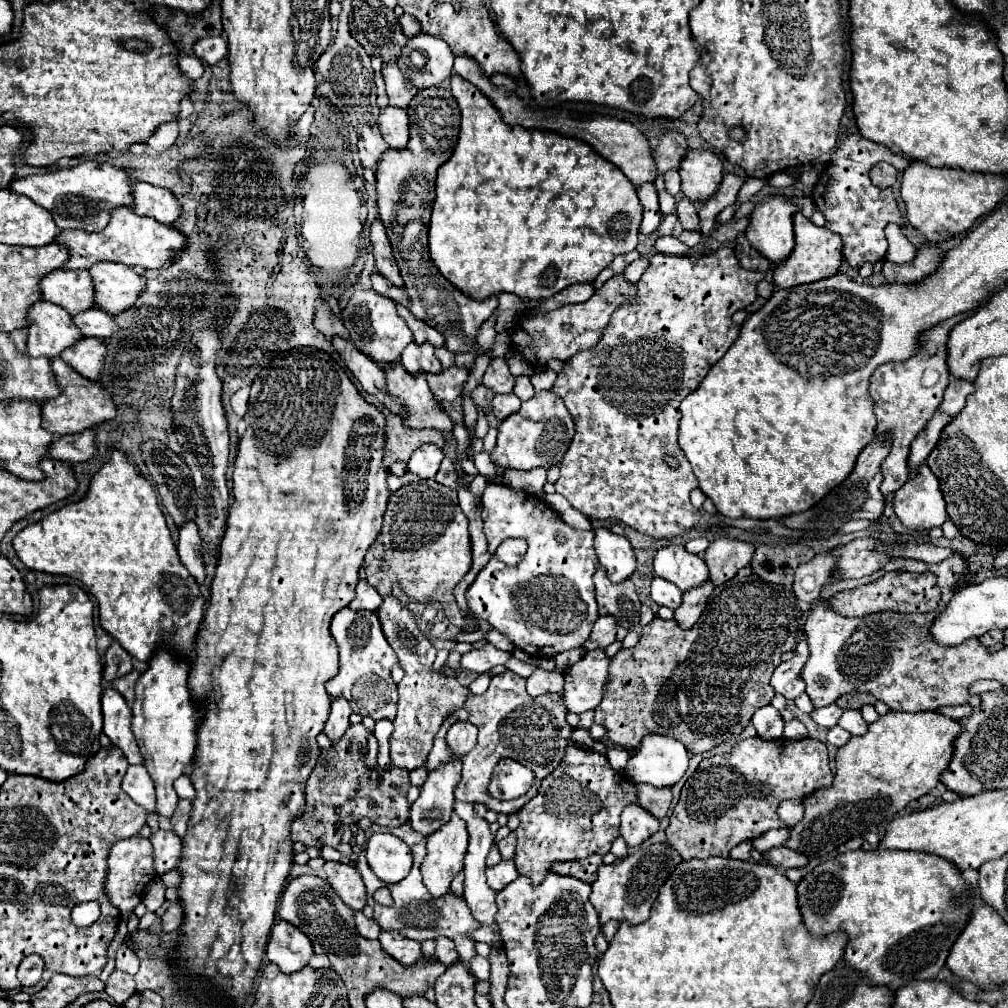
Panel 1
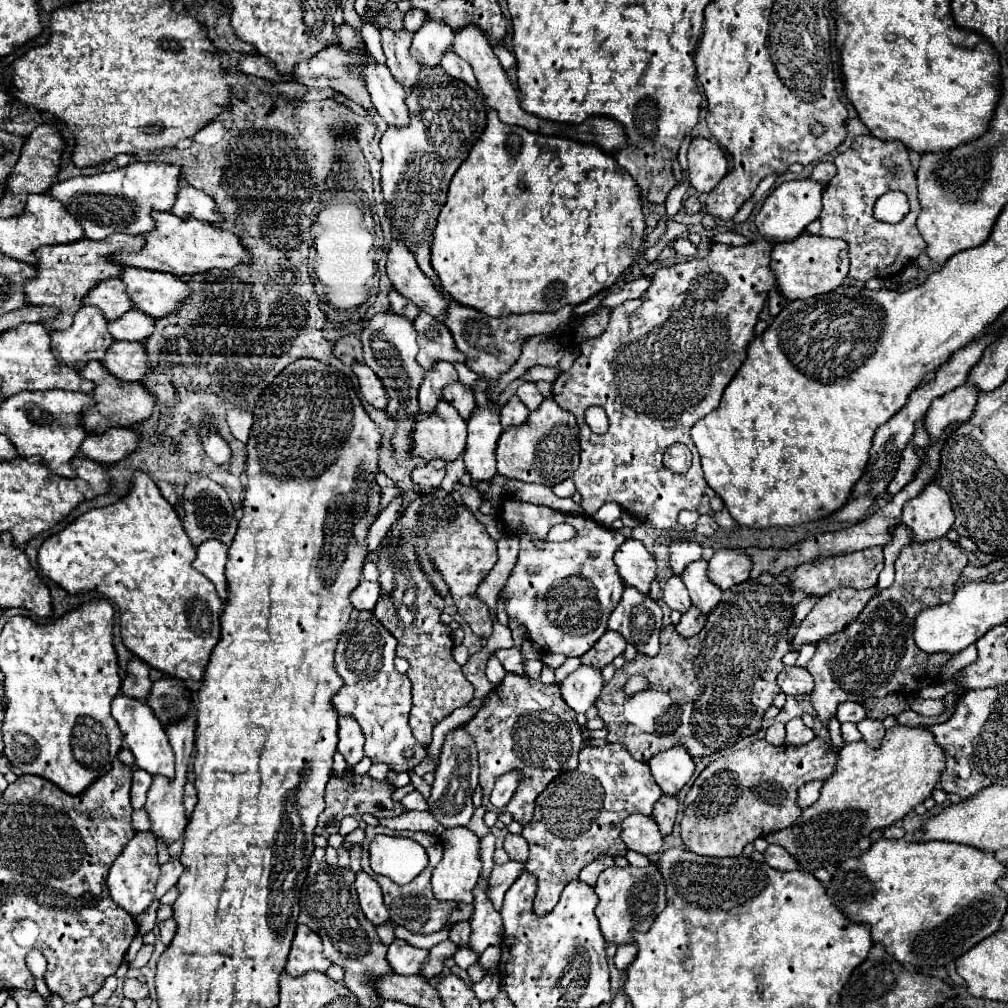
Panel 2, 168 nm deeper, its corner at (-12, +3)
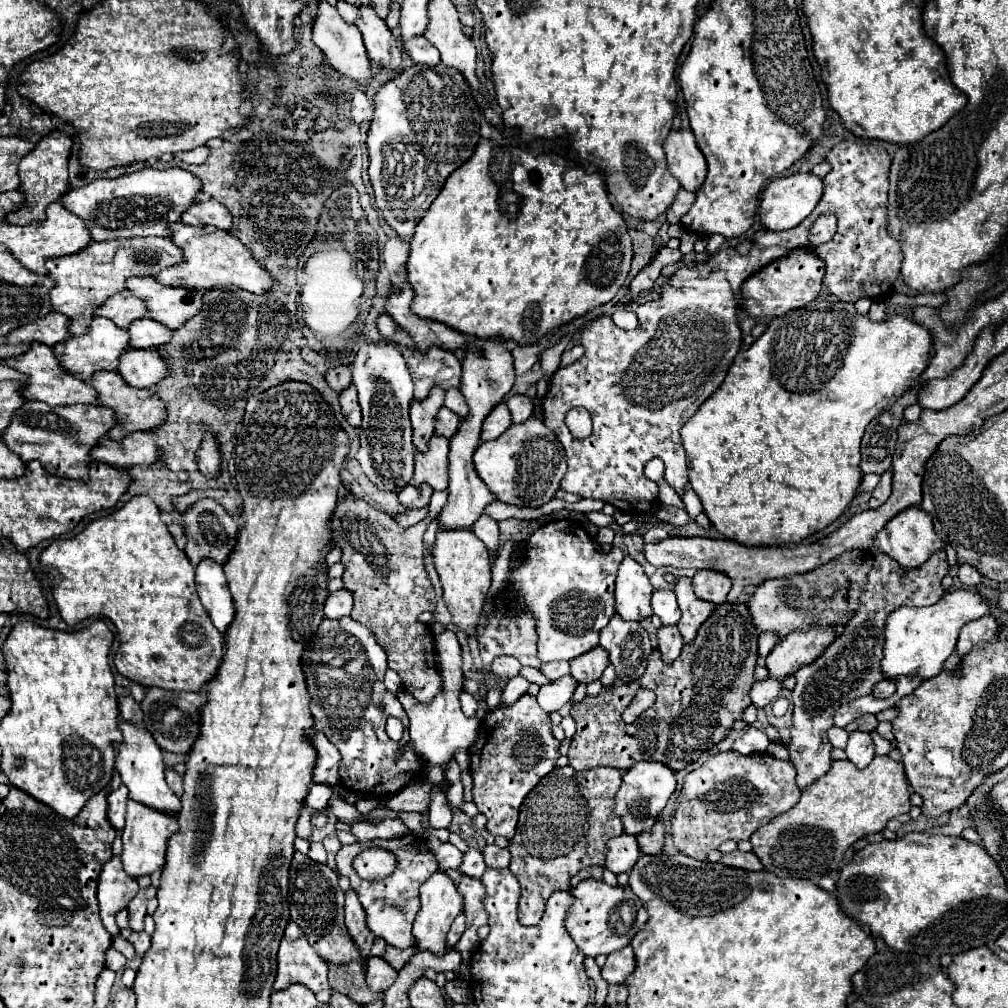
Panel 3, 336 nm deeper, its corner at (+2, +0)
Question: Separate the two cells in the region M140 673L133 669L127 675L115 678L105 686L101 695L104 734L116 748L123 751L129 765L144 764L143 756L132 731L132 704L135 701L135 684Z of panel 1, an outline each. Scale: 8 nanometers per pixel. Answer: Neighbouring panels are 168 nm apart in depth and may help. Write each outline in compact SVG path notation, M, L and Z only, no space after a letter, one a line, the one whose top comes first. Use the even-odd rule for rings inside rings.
M133 669L132 672L129 672L127 675L115 678L109 683L108 686L114 688L115 691L120 692L120 696L123 696L123 699L126 700L129 707L132 707L135 701L135 684L137 679L140 677L140 673Z
M105 686L101 695L101 711L104 734L116 748L123 751L129 765L144 764L143 756L132 731L132 707L129 707L120 692Z

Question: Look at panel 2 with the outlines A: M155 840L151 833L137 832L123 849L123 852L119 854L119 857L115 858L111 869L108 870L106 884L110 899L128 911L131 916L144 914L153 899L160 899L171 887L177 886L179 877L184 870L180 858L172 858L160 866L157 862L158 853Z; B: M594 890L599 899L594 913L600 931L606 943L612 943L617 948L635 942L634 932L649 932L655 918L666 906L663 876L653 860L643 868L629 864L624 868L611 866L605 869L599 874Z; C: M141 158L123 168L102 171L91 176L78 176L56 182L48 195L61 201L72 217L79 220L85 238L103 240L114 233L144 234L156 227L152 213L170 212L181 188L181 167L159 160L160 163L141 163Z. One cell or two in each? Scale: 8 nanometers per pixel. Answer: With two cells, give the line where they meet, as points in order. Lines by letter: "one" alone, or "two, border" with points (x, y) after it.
A: two, border (161, 866), (158, 879), (154, 885), (154, 895), (156, 897)
B: one
C: one

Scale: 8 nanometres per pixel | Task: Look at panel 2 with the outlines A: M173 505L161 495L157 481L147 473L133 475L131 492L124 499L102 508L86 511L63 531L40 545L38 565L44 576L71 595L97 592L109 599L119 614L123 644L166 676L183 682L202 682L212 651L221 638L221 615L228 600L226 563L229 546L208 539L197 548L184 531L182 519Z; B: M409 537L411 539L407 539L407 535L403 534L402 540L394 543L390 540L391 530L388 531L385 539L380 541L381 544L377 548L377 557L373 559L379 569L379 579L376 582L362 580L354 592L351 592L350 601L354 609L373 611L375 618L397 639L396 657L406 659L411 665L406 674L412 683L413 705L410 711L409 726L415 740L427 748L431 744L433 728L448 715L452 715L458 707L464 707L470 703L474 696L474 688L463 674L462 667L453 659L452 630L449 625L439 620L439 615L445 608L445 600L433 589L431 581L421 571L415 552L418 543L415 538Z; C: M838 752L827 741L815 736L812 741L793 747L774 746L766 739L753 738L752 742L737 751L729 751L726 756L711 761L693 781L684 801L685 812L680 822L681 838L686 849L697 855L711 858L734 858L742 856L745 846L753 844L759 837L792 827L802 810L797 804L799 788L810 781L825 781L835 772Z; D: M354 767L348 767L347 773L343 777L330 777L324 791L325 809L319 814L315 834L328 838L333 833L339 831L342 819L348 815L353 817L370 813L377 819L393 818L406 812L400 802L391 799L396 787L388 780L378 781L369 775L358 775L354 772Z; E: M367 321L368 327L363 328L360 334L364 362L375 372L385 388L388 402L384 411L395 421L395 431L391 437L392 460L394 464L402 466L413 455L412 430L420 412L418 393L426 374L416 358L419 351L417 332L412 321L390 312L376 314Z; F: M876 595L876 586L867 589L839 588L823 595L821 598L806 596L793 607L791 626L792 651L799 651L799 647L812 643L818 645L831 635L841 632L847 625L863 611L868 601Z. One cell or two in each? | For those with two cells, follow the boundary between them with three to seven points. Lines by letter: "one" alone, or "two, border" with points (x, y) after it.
A: two, border (196, 548), (195, 558), (191, 563), (211, 583), (216, 594), (224, 601)
B: two, border (376, 582), (380, 587), (380, 595), (372, 610)
C: one
D: one
E: one
F: two, border (818, 598), (810, 611), (794, 629)

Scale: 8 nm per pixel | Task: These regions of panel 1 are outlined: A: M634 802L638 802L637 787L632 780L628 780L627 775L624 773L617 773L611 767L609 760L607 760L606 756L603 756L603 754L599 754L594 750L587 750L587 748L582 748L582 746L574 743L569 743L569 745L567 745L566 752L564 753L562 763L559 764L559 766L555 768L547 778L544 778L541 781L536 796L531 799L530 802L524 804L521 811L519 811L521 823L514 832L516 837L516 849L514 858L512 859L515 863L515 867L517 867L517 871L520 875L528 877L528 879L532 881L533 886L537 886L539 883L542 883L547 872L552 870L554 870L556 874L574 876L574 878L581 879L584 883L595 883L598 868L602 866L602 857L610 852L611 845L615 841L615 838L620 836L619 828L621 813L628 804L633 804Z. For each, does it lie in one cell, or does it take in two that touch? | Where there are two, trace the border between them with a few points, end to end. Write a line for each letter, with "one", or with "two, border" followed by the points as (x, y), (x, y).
A: two, border (601, 857), (597, 853), (591, 853), (578, 859), (556, 861), (552, 865), (553, 869)

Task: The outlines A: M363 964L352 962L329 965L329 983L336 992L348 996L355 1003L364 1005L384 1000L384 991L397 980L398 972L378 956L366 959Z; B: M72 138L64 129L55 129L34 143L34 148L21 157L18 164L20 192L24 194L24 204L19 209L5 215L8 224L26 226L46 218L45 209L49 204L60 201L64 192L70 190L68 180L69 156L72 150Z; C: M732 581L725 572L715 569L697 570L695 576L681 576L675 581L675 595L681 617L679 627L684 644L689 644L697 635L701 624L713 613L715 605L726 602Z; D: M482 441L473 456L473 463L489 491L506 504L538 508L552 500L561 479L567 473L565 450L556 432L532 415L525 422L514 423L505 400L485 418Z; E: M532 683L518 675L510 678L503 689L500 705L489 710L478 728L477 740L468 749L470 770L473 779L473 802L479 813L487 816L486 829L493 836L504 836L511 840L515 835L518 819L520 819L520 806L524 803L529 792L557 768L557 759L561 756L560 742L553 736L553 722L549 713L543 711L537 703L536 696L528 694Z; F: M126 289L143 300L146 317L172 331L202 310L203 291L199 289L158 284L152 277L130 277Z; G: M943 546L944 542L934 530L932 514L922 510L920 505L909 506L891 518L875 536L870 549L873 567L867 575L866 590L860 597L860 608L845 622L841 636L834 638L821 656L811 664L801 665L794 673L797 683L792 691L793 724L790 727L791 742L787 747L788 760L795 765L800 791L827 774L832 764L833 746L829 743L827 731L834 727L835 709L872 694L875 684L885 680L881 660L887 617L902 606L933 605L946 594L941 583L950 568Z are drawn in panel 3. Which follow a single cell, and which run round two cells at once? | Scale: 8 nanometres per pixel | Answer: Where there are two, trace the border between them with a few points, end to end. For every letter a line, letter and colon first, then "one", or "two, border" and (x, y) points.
A: two, border (366, 972), (366, 983), (375, 991), (383, 991)
B: one
C: two, border (692, 580), (691, 585), (694, 593), (701, 599), (712, 601), (715, 604)
D: two, border (513, 422), (495, 439), (482, 441)
E: two, border (527, 693), (523, 693), (511, 703), (500, 705)
F: one
G: two, border (942, 549), (937, 549), (920, 565), (905, 568), (882, 551), (877, 551), (873, 554)

